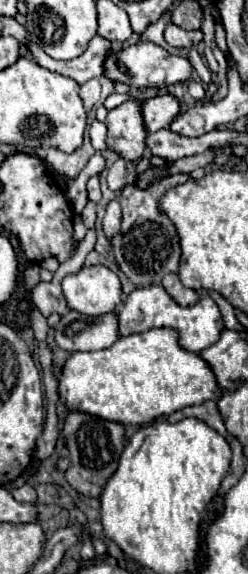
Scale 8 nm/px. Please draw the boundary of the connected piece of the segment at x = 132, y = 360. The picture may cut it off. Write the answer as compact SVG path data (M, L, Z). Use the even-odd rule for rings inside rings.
M169 328L119 338L111 348L99 352L73 352L59 376L59 398L67 410L119 424L149 424L157 416L163 418L217 396L221 390L209 366L199 354L179 348L177 332Z

